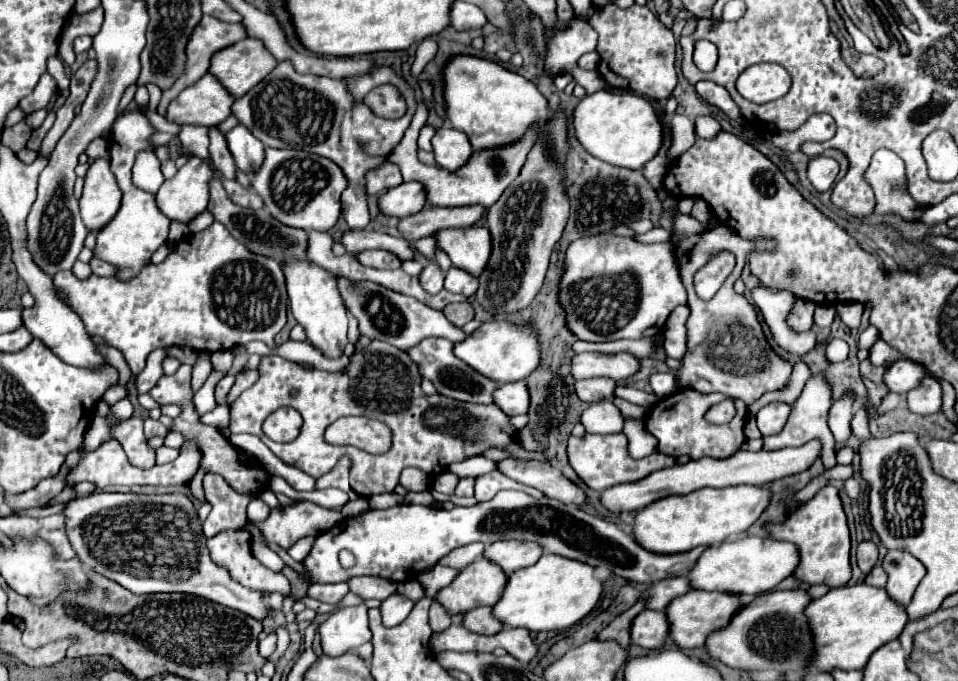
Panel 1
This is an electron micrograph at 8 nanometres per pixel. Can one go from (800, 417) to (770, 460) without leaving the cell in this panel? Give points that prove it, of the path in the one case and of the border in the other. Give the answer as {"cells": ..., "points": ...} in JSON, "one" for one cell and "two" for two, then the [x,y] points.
{"cells":"two","points":[[764,450],[777,451],[778,449],[802,447],[802,445],[805,445],[812,439],[819,439],[822,446],[822,457]]}

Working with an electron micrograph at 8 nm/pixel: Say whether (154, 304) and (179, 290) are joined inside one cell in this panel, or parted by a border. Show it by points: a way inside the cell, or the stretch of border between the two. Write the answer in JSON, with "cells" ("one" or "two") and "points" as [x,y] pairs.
{"cells":"one","points":[[165,297]]}

